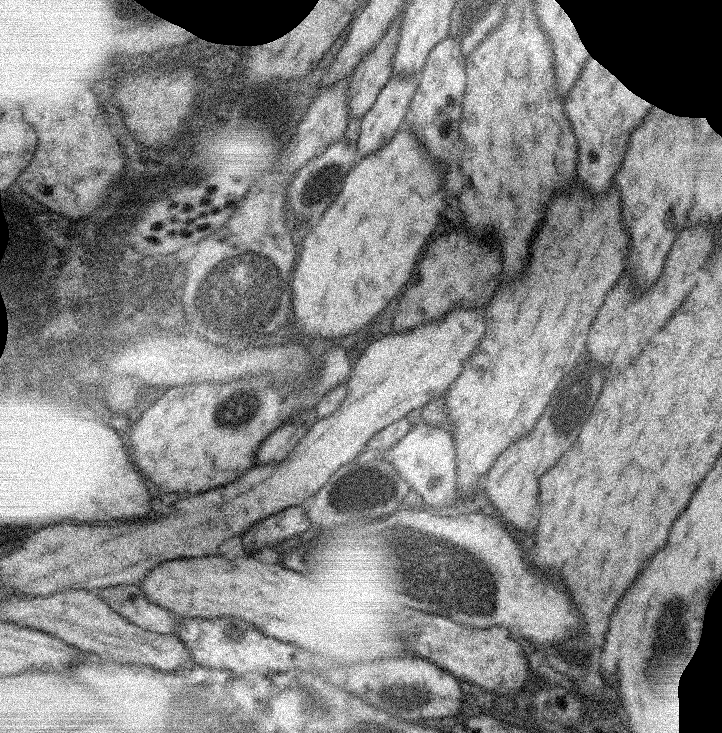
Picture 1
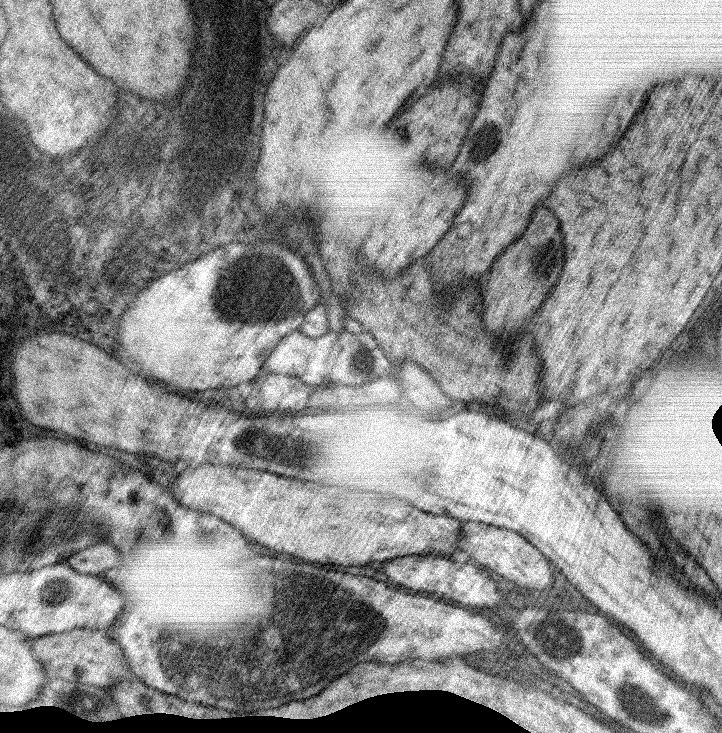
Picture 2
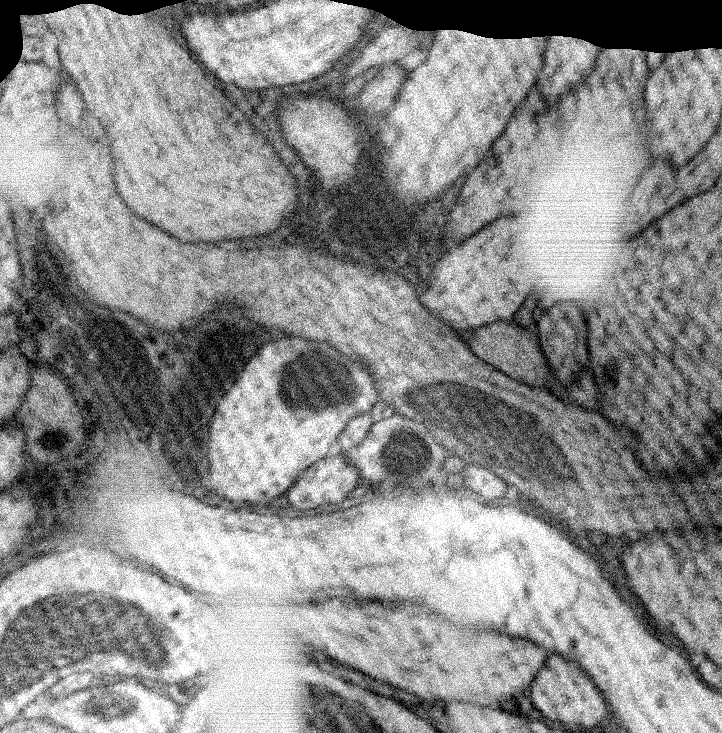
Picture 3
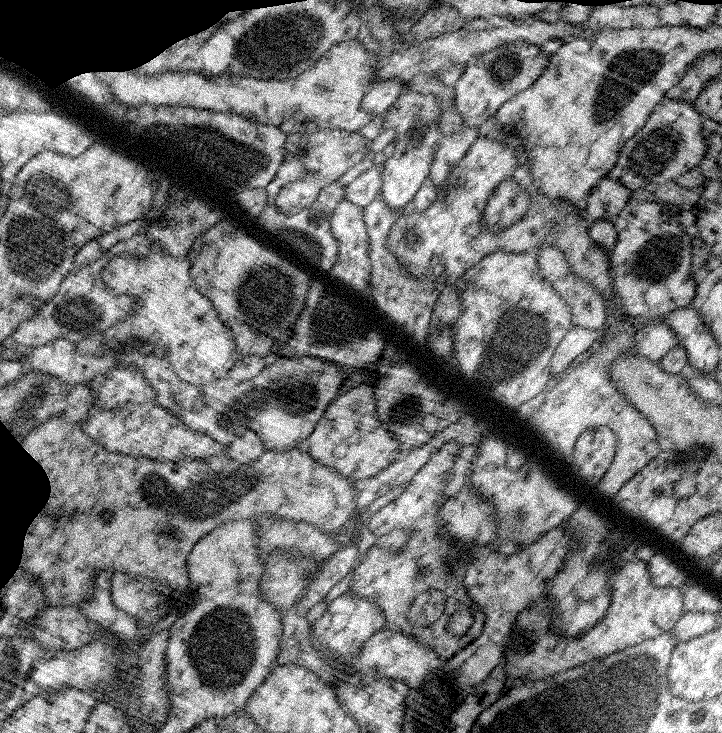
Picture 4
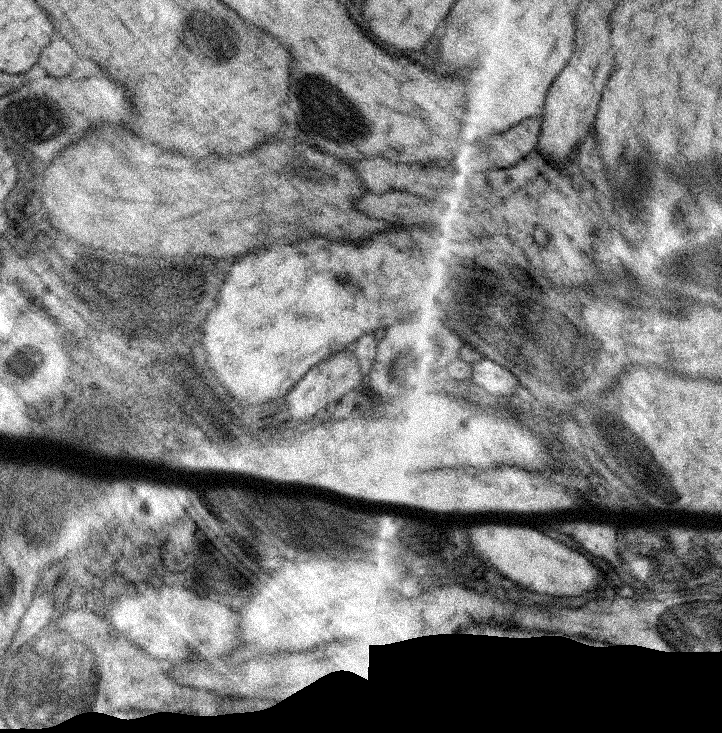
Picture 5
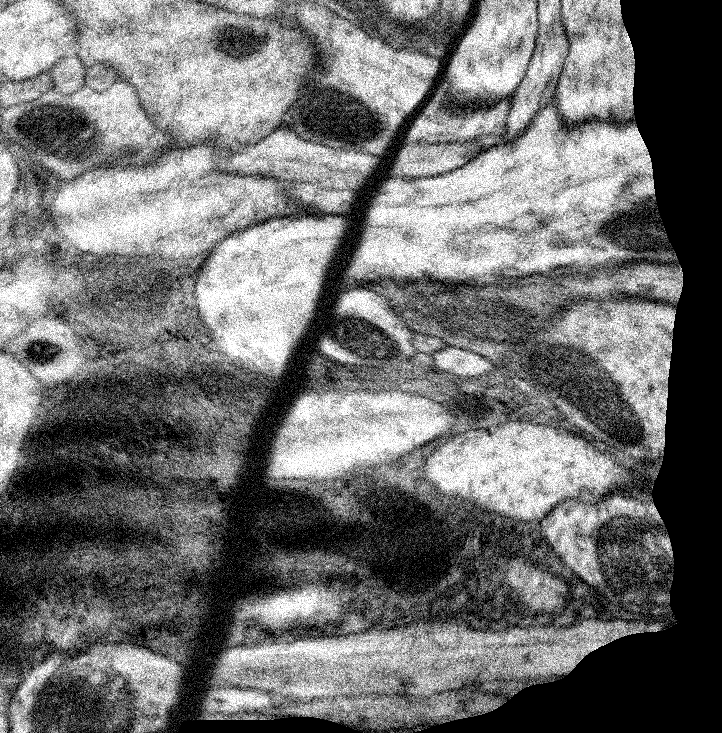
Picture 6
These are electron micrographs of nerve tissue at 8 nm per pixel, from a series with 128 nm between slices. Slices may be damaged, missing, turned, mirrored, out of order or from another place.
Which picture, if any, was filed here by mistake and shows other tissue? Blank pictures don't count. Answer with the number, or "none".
4

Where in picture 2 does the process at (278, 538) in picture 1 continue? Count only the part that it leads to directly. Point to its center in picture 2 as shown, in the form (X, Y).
(274, 393)

